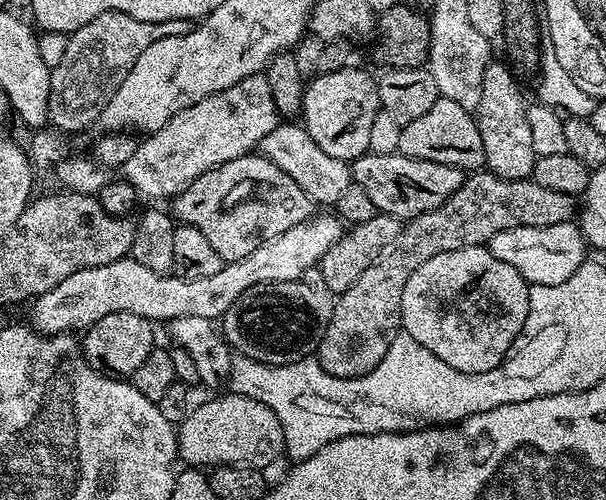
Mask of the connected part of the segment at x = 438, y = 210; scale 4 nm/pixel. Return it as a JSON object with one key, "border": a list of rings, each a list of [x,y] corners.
{"border":[[[488,169],[474,171],[463,181],[463,185],[459,189],[455,189],[455,193],[451,193],[451,197],[447,197],[447,201],[443,201],[443,205],[439,205],[435,209],[431,209],[427,213],[423,213],[419,217],[408,220],[401,228],[401,236],[393,242],[393,246],[381,256],[380,259],[364,269],[359,274],[357,280],[350,285],[345,292],[336,296],[333,305],[333,316],[329,318],[327,329],[321,338],[321,344],[317,347],[315,358],[317,362],[323,365],[323,369],[327,369],[327,373],[331,373],[335,377],[343,377],[350,379],[351,377],[359,377],[371,373],[371,369],[375,369],[375,365],[379,365],[379,361],[383,361],[383,353],[387,353],[387,349],[391,345],[393,338],[402,330],[401,326],[401,302],[403,301],[403,285],[407,285],[407,277],[411,277],[411,273],[415,269],[419,269],[419,265],[423,265],[423,261],[431,261],[431,257],[435,257],[435,253],[451,253],[455,249],[467,249],[468,247],[479,247],[488,244],[491,237],[495,237],[495,233],[499,233],[503,229],[515,229],[516,227],[542,227],[543,225],[559,225],[560,223],[570,222],[575,215],[575,207],[573,211],[574,196],[567,193],[555,193],[555,189],[543,189],[543,185],[533,182],[532,178],[527,179],[504,179],[498,175],[492,175]]]}

